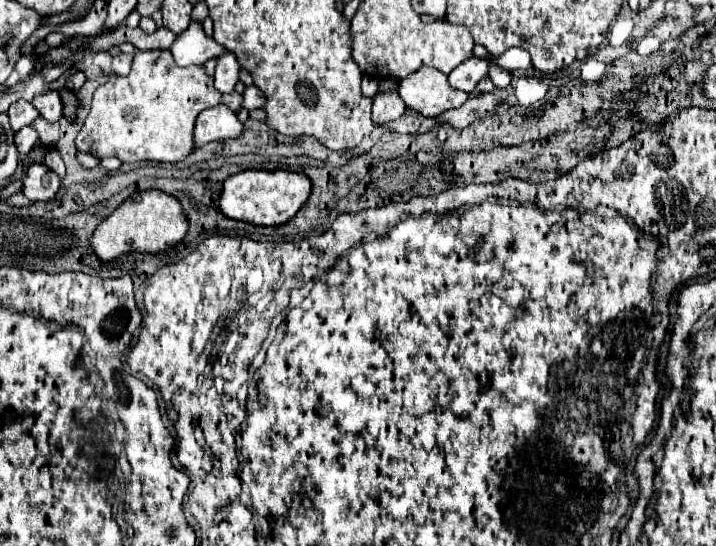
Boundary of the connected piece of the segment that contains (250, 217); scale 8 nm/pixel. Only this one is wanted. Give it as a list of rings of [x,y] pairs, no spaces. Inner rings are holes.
[[[241,171],[229,177],[223,185],[219,209],[237,221],[253,225],[283,225],[291,221],[297,211],[305,205],[311,193],[311,181],[303,173],[291,171]]]

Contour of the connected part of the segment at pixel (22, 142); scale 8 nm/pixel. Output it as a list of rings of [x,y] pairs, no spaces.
[[[23,127],[15,133],[15,145],[19,155],[27,155],[35,143],[37,143],[37,131],[33,127]]]

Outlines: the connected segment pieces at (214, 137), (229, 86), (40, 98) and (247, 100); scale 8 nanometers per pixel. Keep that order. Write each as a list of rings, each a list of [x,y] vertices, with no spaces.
[[[227,105],[205,109],[195,123],[195,145],[203,147],[213,141],[235,139],[243,133],[243,123]]]
[[[233,53],[221,55],[217,61],[217,69],[215,69],[215,87],[223,95],[233,93],[235,85],[239,83],[239,71],[241,71],[241,65]]]
[[[47,89],[47,91],[43,91],[41,95],[37,95],[31,103],[33,103],[33,107],[39,111],[39,115],[41,115],[43,119],[47,119],[49,123],[55,123],[55,121],[61,119],[61,109],[63,109],[63,105],[61,105],[61,97],[59,97],[57,91]]]
[[[251,85],[245,89],[245,93],[243,93],[243,107],[245,109],[263,109],[265,103],[267,103],[267,97],[259,87]]]

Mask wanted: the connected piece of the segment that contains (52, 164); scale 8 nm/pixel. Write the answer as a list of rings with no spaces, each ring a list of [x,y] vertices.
[[[55,149],[47,151],[45,157],[43,157],[43,165],[47,165],[49,169],[53,169],[61,179],[65,177],[65,165],[63,165],[63,159],[59,157],[59,153]]]

